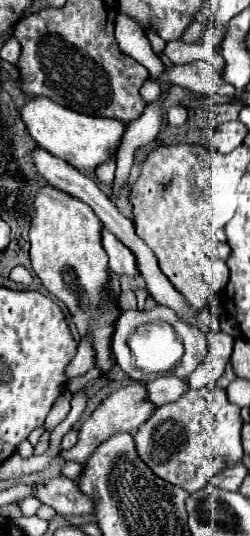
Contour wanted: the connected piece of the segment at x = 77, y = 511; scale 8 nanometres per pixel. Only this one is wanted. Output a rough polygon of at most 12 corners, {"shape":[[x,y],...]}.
{"shape":[[66,477],[36,483],[34,497],[58,515],[92,513],[92,503]]}

